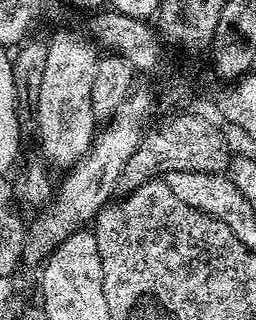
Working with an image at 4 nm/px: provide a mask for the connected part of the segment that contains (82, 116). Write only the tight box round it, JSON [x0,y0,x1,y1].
[35,32,99,170]

